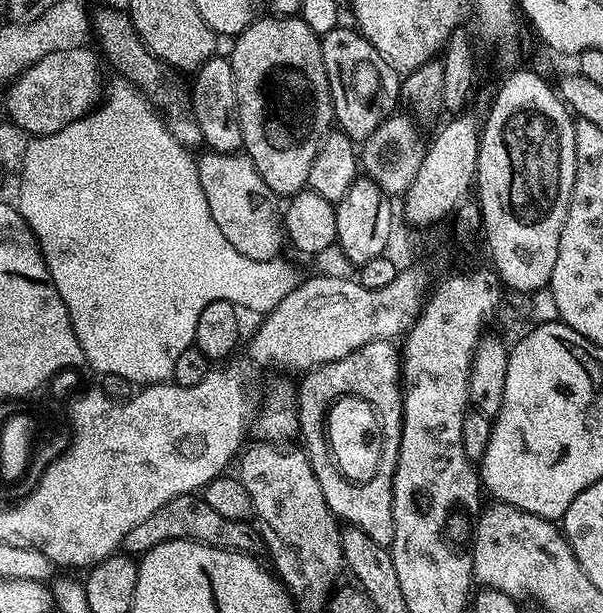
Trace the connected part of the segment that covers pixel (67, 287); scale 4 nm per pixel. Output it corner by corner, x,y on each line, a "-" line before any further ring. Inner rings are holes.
127,83
116,93
108,92
105,100
91,110
79,121
61,127
53,135
31,137
27,150
23,153
23,170
19,173
19,201
17,208
25,223
33,231
39,244
41,255
47,264
51,281
57,287
57,295
65,303
69,311
69,319
73,323
73,331
79,340
83,352
83,360
92,365
99,373
108,373
111,377
120,377
123,381
136,381
136,386
146,387
171,381
173,366
176,365
181,351
192,348
195,344
197,319
201,319
201,311
214,301
228,301
240,310
248,309
251,313
266,315
277,303
299,286
301,274
284,259
273,261
258,261
249,259
221,235
221,227
213,223
213,215
209,211
209,199
205,199
205,191
201,187
199,167
192,150
185,148
163,126
163,119
151,108
151,102
135,88

